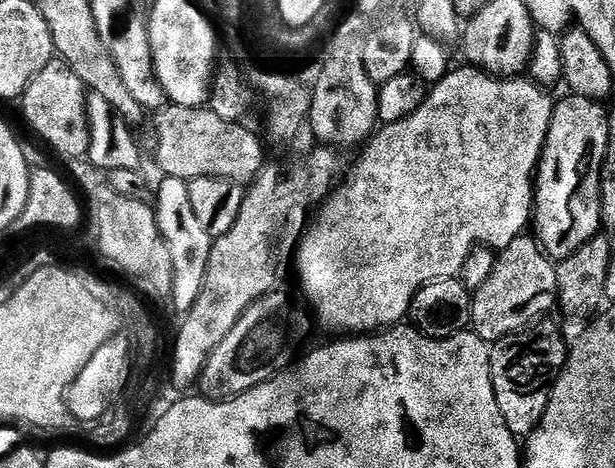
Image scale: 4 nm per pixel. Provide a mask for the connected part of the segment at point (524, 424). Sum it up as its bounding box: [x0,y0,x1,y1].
[490,336,568,438]

